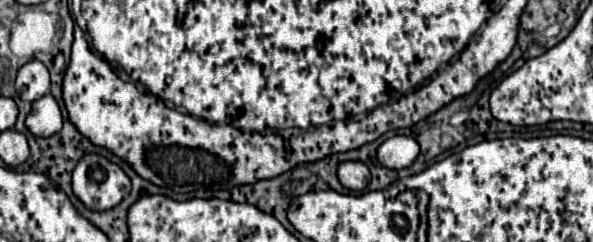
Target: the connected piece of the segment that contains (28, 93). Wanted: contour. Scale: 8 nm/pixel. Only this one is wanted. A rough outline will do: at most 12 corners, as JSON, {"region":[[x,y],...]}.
{"region":[[40,61],[26,63],[16,77],[22,101],[36,101],[50,89]]}

